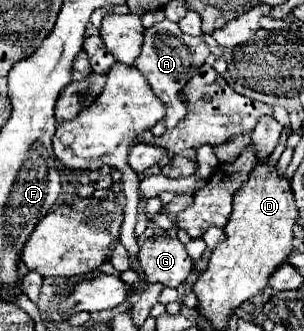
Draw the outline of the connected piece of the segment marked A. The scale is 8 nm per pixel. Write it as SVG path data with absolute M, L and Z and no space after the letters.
M164 20L144 32L144 46L142 46L142 54L136 60L136 68L148 78L152 90L166 104L166 118L164 118L166 130L172 130L174 126L178 126L178 122L186 116L186 106L180 102L178 92L186 86L192 74L204 64L208 54L210 54L208 44L200 36L184 34L176 22Z

